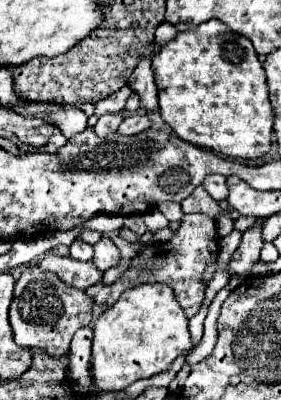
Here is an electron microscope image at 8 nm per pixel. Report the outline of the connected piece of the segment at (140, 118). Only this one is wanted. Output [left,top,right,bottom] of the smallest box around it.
[118,112,152,136]

